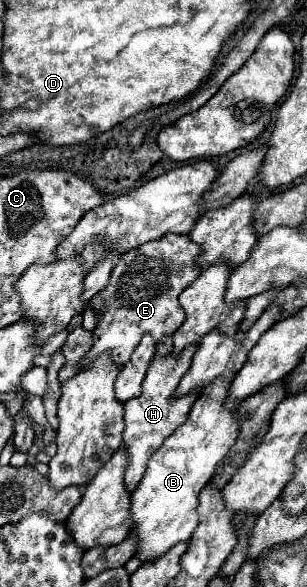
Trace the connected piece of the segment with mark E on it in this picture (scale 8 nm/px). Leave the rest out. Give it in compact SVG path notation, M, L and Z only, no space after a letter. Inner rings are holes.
M166 234L160 240L146 242L120 256L110 274L110 282L90 302L90 308L98 316L98 326L92 332L92 348L78 366L86 368L104 352L108 352L118 366L124 366L144 334L150 334L156 344L166 336L172 336L184 322L184 310L178 304L178 296L200 274L200 268L196 266L198 254L200 246L188 236Z

